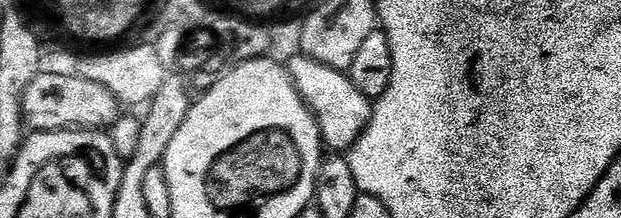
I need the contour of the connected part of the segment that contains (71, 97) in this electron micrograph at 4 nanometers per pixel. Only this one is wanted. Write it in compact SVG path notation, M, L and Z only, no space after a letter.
M42 71L27 87L25 98L21 104L21 116L26 126L38 133L55 131L56 129L99 129L108 130L118 119L119 102L107 87L95 83L91 79L72 77L70 73L58 71L48 73Z

